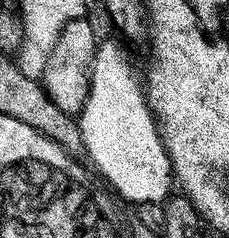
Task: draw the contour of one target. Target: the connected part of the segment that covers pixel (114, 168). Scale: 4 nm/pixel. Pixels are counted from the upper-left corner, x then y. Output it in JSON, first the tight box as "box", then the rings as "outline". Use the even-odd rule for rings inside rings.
{"box":[78,42,174,205],"outline":[[[101,42],[99,44],[98,50],[96,52],[96,62],[93,64],[92,68],[92,95],[88,98],[88,104],[84,106],[84,113],[83,115],[79,116],[78,122],[80,124],[80,132],[82,133],[82,137],[84,138],[84,148],[86,150],[87,156],[92,157],[93,163],[100,169],[101,173],[104,174],[105,179],[116,189],[117,193],[121,195],[122,198],[125,199],[128,203],[157,203],[157,205],[163,204],[165,200],[169,198],[173,194],[174,188],[172,188],[172,183],[174,187],[174,172],[172,169],[172,162],[170,161],[170,157],[168,156],[168,151],[164,147],[164,138],[160,135],[160,128],[156,122],[156,116],[153,115],[151,107],[148,105],[148,96],[146,94],[145,88],[142,86],[140,88],[140,83],[136,80],[136,75],[132,72],[132,67],[128,64],[128,59],[124,56],[124,51],[122,48],[119,47],[116,43],[104,43]]]}

